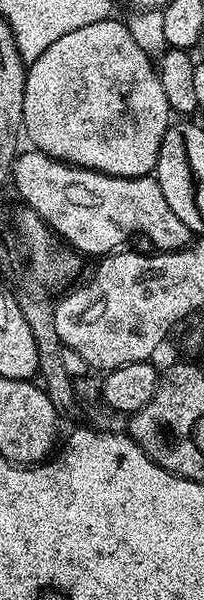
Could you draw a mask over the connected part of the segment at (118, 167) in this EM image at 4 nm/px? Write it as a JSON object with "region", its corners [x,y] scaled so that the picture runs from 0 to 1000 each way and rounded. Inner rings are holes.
{"region":[[[529,30],[397,43],[358,57],[279,63],[201,97],[181,97],[127,115],[113,152],[108,218],[152,232],[157,248],[368,273],[387,280],[446,280],[510,287],[520,293],[662,297],[730,293],[760,285],[760,272],[809,230],[809,217],[848,203],[848,188],[809,150],[789,150],[789,130],[750,105],[632,57],[598,32]]]}

